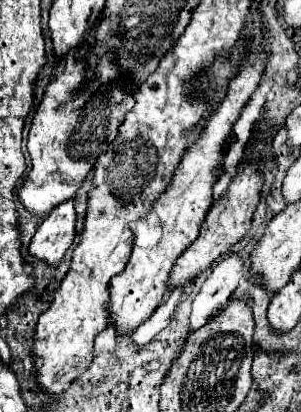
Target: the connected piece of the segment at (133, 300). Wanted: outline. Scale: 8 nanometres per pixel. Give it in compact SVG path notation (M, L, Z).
M246 21L242 39L254 39L250 55L244 61L242 73L234 77L230 83L230 89L224 97L224 101L218 105L218 109L210 115L210 121L202 133L202 137L190 145L174 173L174 179L170 187L160 195L160 199L152 205L152 213L144 217L142 221L136 221L132 225L134 231L134 247L130 261L126 269L112 277L110 281L110 301L108 301L108 317L110 325L114 325L120 333L134 333L148 317L154 313L158 305L162 305L164 295L168 293L166 281L170 275L172 265L182 255L182 251L196 241L202 221L206 219L206 213L212 203L212 189L222 173L220 161L224 157L224 141L232 133L232 125L240 117L240 111L248 103L250 95L256 91L260 83L260 73L266 65L266 57L262 51L262 39L264 39L264 23Z

